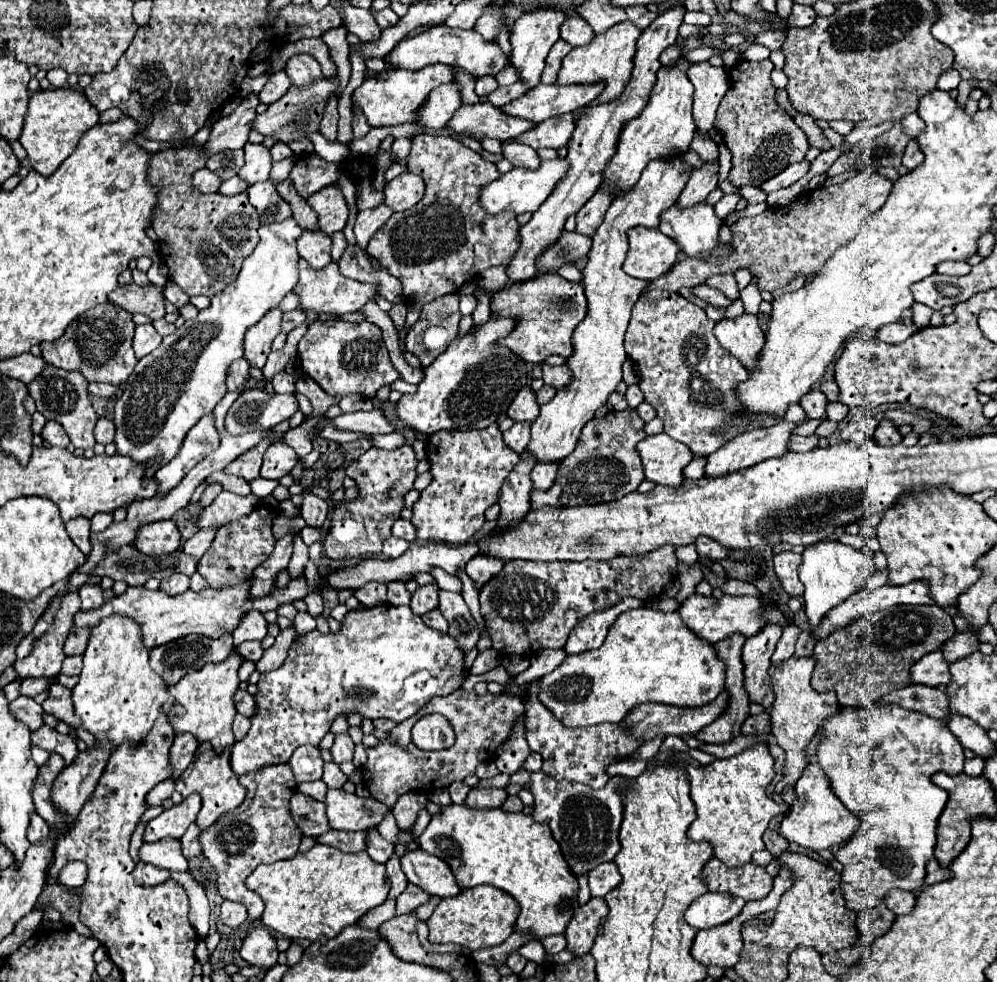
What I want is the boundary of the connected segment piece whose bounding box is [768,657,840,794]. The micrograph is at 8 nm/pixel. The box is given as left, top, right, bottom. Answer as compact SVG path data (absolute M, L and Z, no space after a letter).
M790 657L790 659L782 661L780 665L770 665L770 669L768 669L772 685L774 685L774 695L776 695L776 699L772 703L772 709L770 709L772 735L776 737L778 745L786 753L786 767L784 767L784 773L782 773L784 777L774 788L774 791L779 794L788 785L794 787L800 773L806 769L806 765L808 765L806 745L816 735L822 721L840 711L840 705L836 701L836 693L832 693L832 691L818 693L810 687L810 677L812 677L814 663L816 663L814 657Z

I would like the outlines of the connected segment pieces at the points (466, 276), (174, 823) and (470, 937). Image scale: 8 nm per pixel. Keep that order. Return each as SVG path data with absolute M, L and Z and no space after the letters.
M416 135L414 145L408 157L408 169L410 173L420 175L426 181L426 195L416 207L394 213L370 239L368 243L368 253L380 261L384 269L388 269L390 275L394 275L404 289L404 297L414 303L424 307L426 303L458 291L464 283L476 279L484 269L498 267L498 265L508 265L512 259L512 253L518 249L518 223L516 223L516 213L512 211L502 211L496 215L486 213L486 209L480 205L480 191L500 179L500 173L494 163L482 159L476 151L464 147L462 143L454 141L452 137L434 137L434 135Z
M192 793L182 803L174 805L172 809L162 811L158 817L148 821L144 841L156 843L156 841L166 839L166 837L180 839L184 835L184 831L190 827L190 823L196 821L198 811L200 811L200 795Z
M492 885L470 887L470 889L464 889L456 897L440 899L432 917L428 919L428 929L430 929L428 941L430 943L456 943L470 951L476 951L482 947L494 947L514 933L516 919L518 919L518 905L510 895L502 893L500 889Z

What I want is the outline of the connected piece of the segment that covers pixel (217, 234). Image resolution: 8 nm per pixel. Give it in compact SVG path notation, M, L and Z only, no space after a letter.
M190 145L182 149L168 149L168 151L154 153L148 179L152 179L152 183L160 189L160 201L154 213L152 227L160 239L158 243L164 251L164 263L168 267L170 281L176 281L176 285L188 295L214 297L222 293L230 283L236 281L242 261L254 251L256 241L258 241L260 219L258 219L256 209L250 205L246 193L232 195L232 197L226 197L220 193L204 195L192 185L192 175L206 165L206 159L208 157L204 157L202 145Z

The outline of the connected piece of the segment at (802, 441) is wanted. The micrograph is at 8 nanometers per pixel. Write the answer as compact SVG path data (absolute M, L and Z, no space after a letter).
M792 435L790 441L788 441L788 451L808 451L808 449L814 449L816 445L818 445L818 437L816 435L810 435L810 437Z

